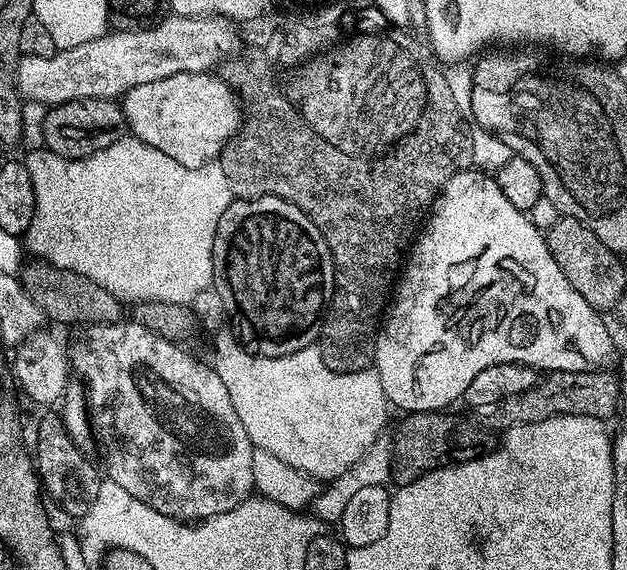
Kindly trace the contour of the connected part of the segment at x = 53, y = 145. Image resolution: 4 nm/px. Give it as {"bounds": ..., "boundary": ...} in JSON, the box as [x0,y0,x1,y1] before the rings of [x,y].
{"bounds":[43,98,125,158],"boundary":[[[111,98],[70,100],[47,111],[43,149],[63,158],[85,158],[102,148],[110,148],[110,144],[125,137],[125,134],[124,108],[119,101]]]}

